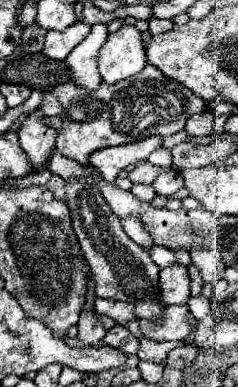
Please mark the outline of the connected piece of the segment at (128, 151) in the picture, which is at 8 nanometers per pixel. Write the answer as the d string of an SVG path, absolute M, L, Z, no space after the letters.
M151 136L147 140L137 140L123 146L107 146L105 150L93 152L89 158L89 164L95 166L109 184L113 184L121 170L125 170L127 166L139 160L147 160L147 156L159 146L161 146L159 136Z

